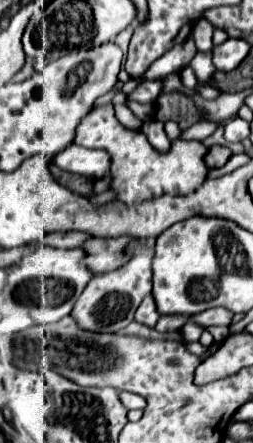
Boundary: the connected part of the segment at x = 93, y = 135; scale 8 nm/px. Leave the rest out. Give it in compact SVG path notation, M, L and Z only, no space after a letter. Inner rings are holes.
M113 105L97 107L83 117L77 127L75 143L109 153L111 165L105 175L111 179L109 189L115 193L115 201L123 201L127 205L151 201L161 195L185 195L199 189L207 179L207 167L203 165L203 153L207 153L207 147L201 141L185 141L177 137L171 141L171 149L161 153L149 143L145 133L121 125L115 117Z

